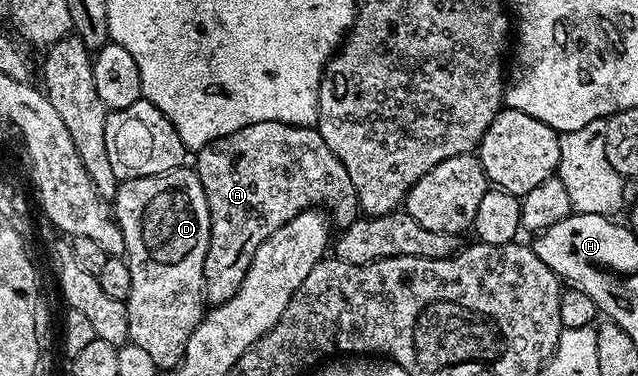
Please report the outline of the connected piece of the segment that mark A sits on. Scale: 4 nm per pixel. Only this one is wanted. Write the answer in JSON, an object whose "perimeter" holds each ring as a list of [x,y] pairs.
{"perimeter":[[[257,122],[209,142],[198,149],[196,156],[199,157],[193,161],[193,167],[201,178],[211,219],[211,241],[203,267],[208,305],[223,304],[233,298],[257,248],[282,224],[312,205],[326,209],[330,223],[339,230],[360,219],[353,182],[349,182],[349,174],[337,154],[325,146],[318,127]]]}

